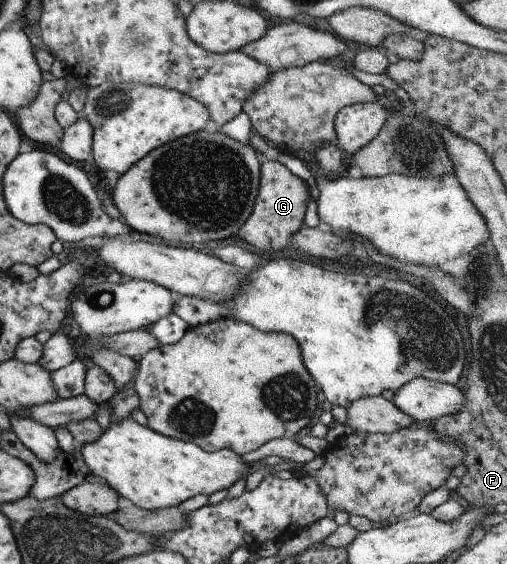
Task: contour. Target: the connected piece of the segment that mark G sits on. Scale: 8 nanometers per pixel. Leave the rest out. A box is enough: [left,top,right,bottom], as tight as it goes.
[238,159,310,253]

